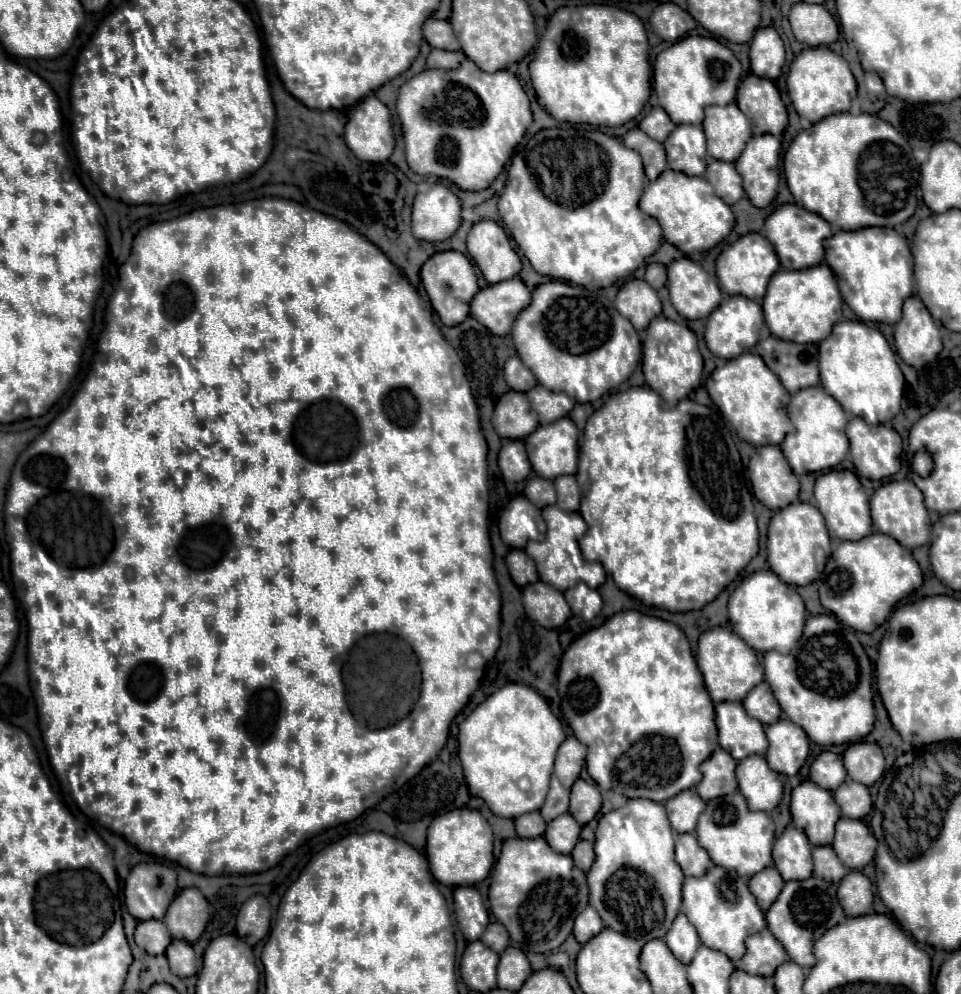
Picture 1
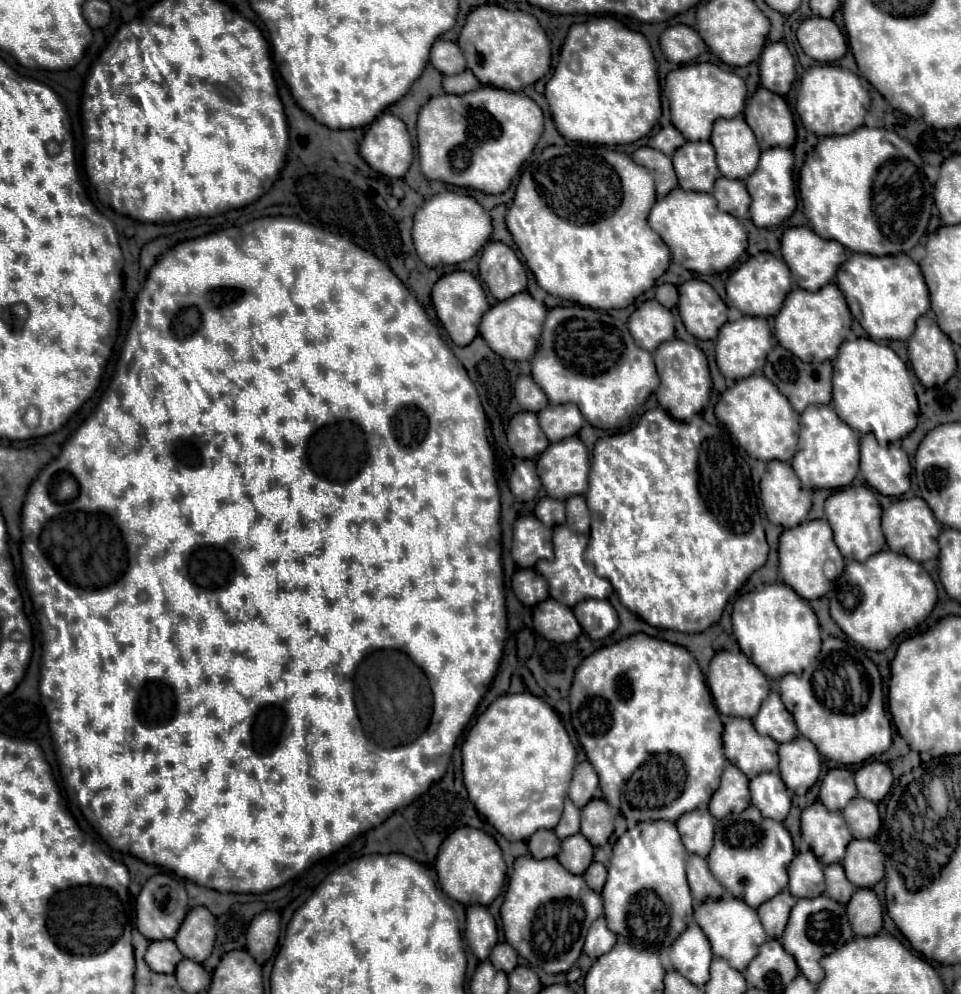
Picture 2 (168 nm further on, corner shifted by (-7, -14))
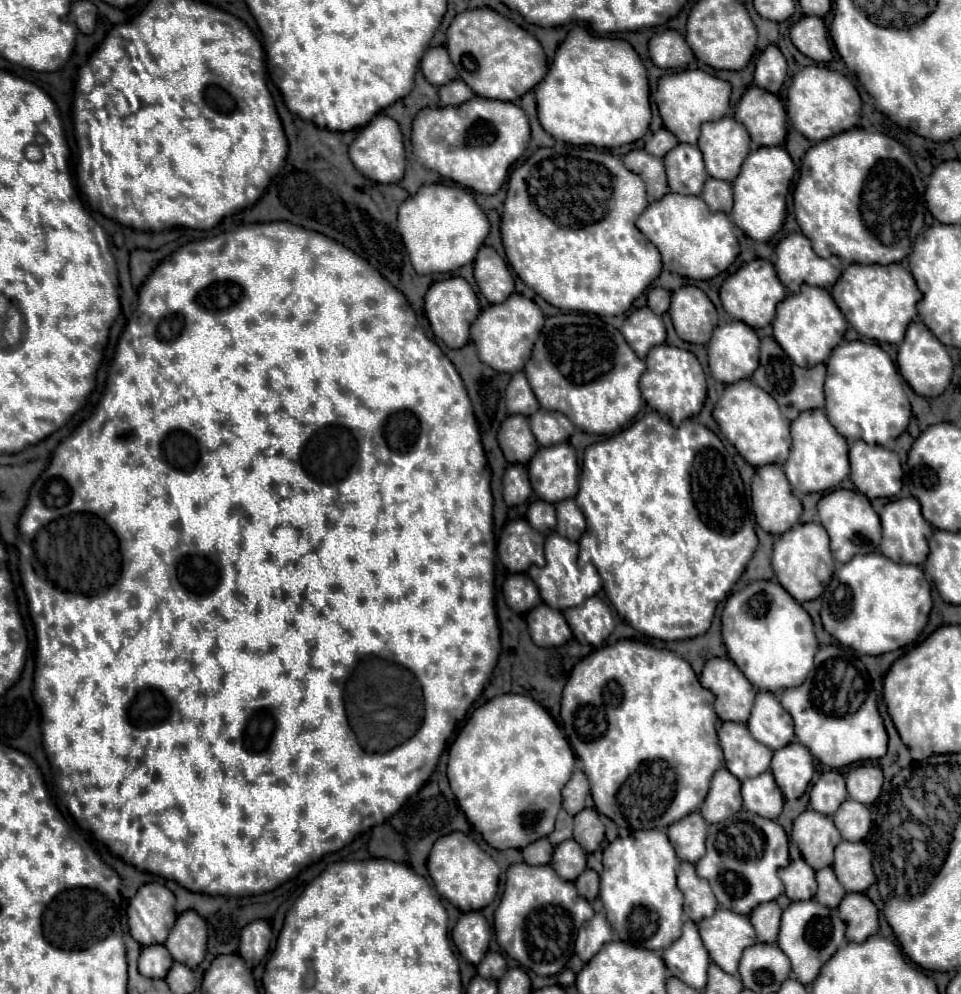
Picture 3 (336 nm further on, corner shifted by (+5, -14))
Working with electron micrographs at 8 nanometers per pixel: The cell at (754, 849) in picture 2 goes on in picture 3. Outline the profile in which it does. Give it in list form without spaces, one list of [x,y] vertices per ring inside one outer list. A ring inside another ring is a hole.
[[[739,811],[717,825],[709,825],[707,853],[695,863],[695,867],[699,875],[711,883],[721,907],[749,915],[759,903],[777,899],[783,893],[779,869],[787,867],[789,861],[785,829],[777,821],[763,819],[751,811]]]

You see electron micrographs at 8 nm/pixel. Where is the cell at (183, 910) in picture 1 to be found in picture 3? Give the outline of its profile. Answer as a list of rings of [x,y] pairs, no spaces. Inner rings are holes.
[[[195,911],[181,913],[165,941],[165,947],[175,961],[195,969],[203,961],[207,951],[205,919],[199,917]]]

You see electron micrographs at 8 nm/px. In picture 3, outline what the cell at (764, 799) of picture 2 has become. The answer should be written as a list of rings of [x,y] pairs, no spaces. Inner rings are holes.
[[[771,771],[745,779],[741,795],[743,795],[743,807],[751,813],[763,815],[765,819],[777,819],[783,809],[783,793],[779,791]]]

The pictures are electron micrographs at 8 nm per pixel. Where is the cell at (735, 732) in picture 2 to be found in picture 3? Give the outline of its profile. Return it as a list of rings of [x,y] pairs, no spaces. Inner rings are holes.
[[[723,723],[719,729],[719,743],[725,753],[725,767],[739,781],[761,775],[769,769],[773,751],[751,739],[745,723]]]

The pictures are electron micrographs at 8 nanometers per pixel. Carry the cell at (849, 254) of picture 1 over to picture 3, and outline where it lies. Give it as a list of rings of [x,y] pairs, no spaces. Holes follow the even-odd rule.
[[[849,265],[839,281],[833,285],[831,295],[837,307],[843,311],[849,325],[869,339],[879,343],[899,345],[903,341],[905,329],[911,319],[917,315],[917,301],[921,299],[921,291],[915,285],[913,275],[901,265]]]

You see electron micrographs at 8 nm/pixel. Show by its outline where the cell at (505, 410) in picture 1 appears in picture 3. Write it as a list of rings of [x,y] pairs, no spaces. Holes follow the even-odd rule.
[[[509,415],[497,433],[501,451],[509,463],[527,465],[531,455],[539,449],[537,439],[531,435],[529,419],[523,415]]]

